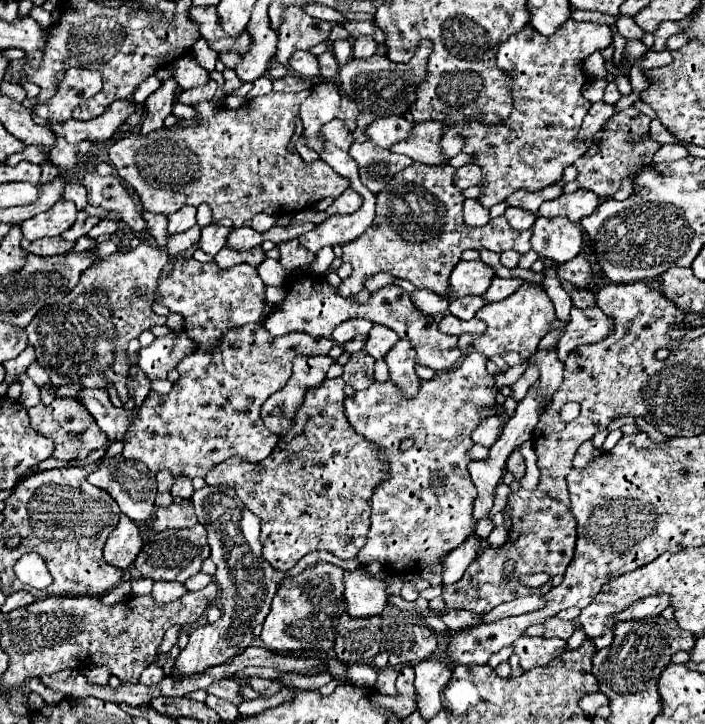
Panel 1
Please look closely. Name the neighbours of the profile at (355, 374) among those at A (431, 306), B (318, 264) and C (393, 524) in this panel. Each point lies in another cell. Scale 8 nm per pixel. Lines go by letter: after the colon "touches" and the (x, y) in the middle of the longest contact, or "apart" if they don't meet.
A: apart
B: apart
C: touches (367, 387)

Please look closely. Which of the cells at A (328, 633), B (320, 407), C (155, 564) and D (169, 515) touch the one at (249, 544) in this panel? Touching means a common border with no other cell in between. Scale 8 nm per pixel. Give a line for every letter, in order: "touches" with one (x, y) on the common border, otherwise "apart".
A: touches (272, 599)
B: touches (259, 524)
C: touches (206, 537)
D: touches (194, 510)

